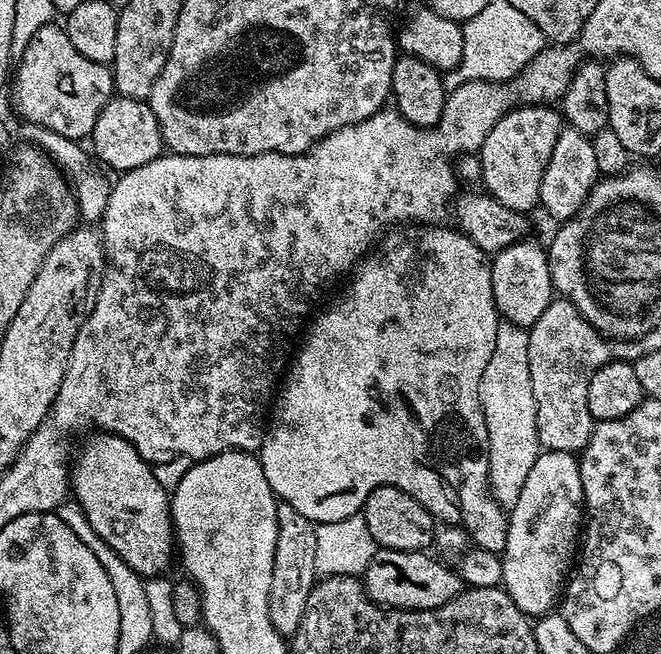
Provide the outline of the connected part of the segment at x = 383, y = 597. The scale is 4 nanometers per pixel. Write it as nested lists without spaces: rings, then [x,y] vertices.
[[[380,548],[370,558],[370,566],[362,573],[368,597],[386,608],[435,610],[454,599],[462,590],[459,572],[439,564],[434,557],[423,552],[399,552],[393,548]]]

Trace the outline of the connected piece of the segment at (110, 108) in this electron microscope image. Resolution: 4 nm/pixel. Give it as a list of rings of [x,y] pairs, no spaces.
[[[119,94],[113,95],[112,99],[106,102],[106,106],[102,106],[98,122],[94,122],[90,148],[95,159],[105,169],[113,168],[116,174],[129,172],[138,166],[146,166],[146,162],[158,158],[165,151],[162,130],[148,103]]]

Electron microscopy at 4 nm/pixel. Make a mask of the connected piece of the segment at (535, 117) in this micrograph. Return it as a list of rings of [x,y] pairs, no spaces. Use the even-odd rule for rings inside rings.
[[[543,104],[515,108],[498,118],[478,153],[480,176],[484,179],[483,191],[493,200],[502,202],[502,206],[510,206],[510,210],[531,213],[531,208],[535,209],[540,203],[542,174],[546,174],[561,127],[561,113],[555,107]]]

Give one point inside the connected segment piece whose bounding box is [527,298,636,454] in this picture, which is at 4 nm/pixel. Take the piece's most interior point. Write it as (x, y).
(564, 350)

